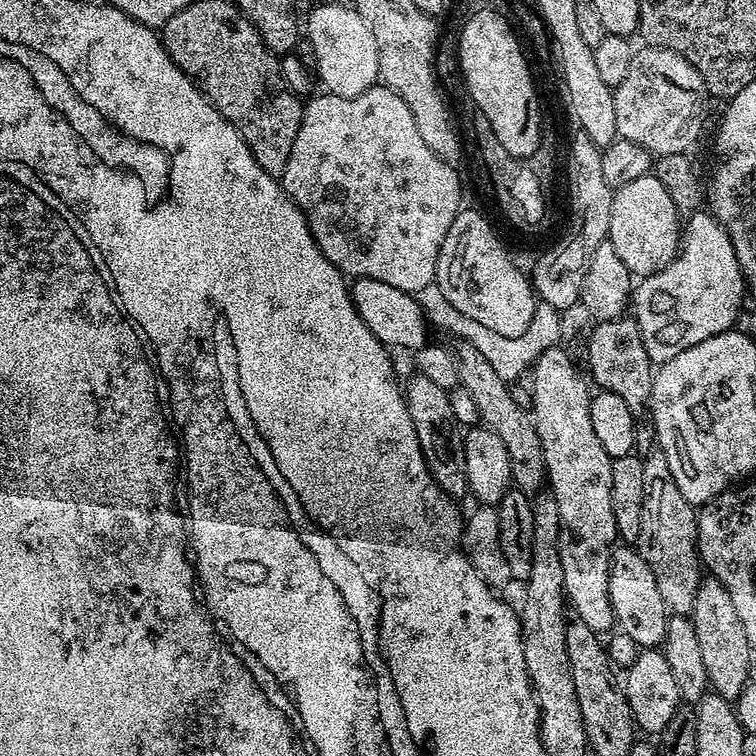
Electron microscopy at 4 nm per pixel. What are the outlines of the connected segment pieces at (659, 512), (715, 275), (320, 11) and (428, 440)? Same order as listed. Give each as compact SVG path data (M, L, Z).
M655 450L645 455L643 462L642 522L634 544L642 558L646 558L646 566L650 566L654 582L658 582L658 594L662 594L662 602L669 613L688 616L702 579L700 547L696 544L698 512L693 504L682 498L682 490L678 490L678 482L674 482L674 474L670 474L670 462L666 462L664 452Z
M704 210L687 217L686 224L688 233L683 233L682 250L677 252L670 264L660 273L641 279L635 285L634 295L630 301L634 312L636 308L634 319L641 332L646 354L656 366L670 362L670 358L678 358L682 350L690 350L690 346L698 346L698 342L714 334L729 331L739 321L742 315L740 303L746 300L744 275L738 266L734 246L724 227L716 221L715 216Z
M322 4L304 22L304 34L314 46L315 73L323 89L338 97L357 97L379 79L378 46L374 34L355 10L342 4Z
M412 374L408 384L403 385L404 401L410 410L410 422L414 422L414 434L418 434L418 446L422 446L422 458L426 458L426 466L434 478L436 485L453 498L469 495L468 479L466 478L466 450L464 449L465 429L454 418L454 410L450 407L448 389L438 386L430 378Z

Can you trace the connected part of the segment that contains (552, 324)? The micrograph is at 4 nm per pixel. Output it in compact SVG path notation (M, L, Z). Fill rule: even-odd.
M436 283L422 286L422 290L418 294L418 301L428 324L433 329L441 328L442 331L449 332L456 340L470 342L470 346L474 346L474 350L482 353L486 362L490 362L490 366L494 366L498 378L502 378L506 382L518 379L524 371L525 375L535 365L536 359L540 355L561 343L560 320L562 320L562 313L554 306L543 302L537 303L534 322L530 322L526 334L518 334L518 338L502 338L502 334L497 334L495 330L486 330L486 326L474 322L474 318L466 318L466 314L460 313L448 301L446 294L442 294L442 290Z

